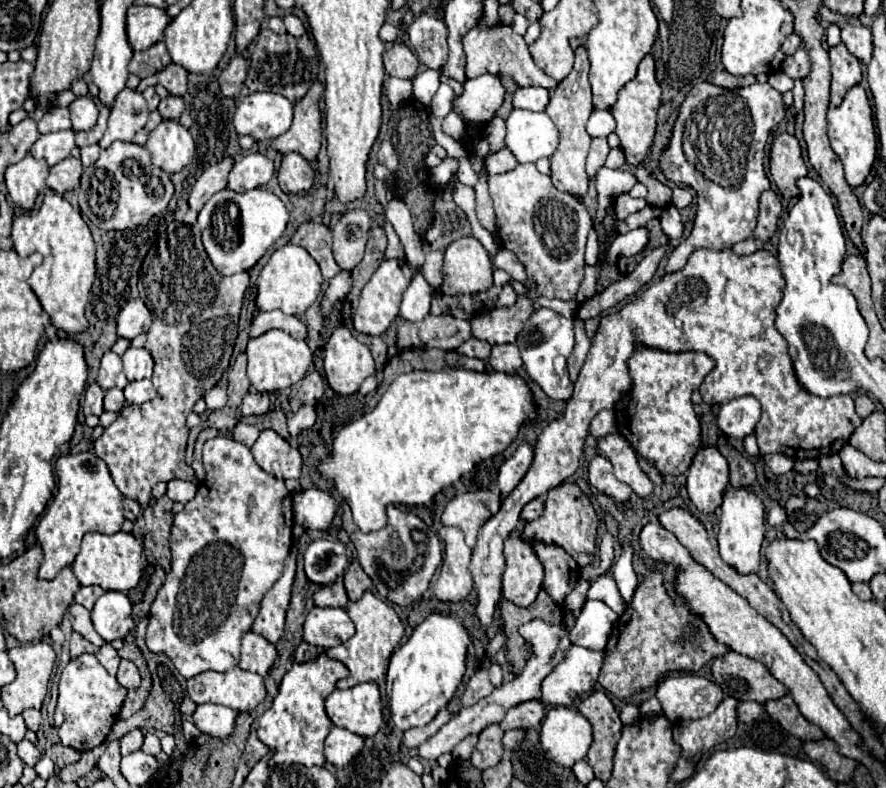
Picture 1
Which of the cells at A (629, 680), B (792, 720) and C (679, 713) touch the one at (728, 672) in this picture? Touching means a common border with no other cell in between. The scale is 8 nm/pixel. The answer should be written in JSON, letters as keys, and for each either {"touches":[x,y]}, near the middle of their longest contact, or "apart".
{"A":{"touches":[720,656]},"B":{"touches":[777,699]},"C":{"touches":[719,687]}}

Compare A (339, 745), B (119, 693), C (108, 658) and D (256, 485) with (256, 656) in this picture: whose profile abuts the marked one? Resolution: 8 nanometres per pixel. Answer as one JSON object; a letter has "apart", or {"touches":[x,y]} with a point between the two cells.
{"A":"apart","B":"apart","C":"apart","D":{"touches":[240,644]}}

